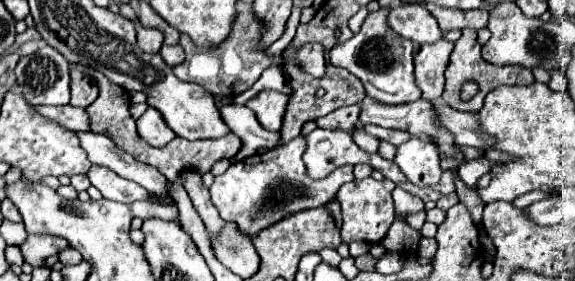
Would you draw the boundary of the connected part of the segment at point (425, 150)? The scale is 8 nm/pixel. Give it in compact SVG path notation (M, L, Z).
M412 137L410 141L402 143L402 147L396 149L394 161L408 177L408 181L418 187L428 187L438 183L442 173L438 151L434 143L426 139Z

